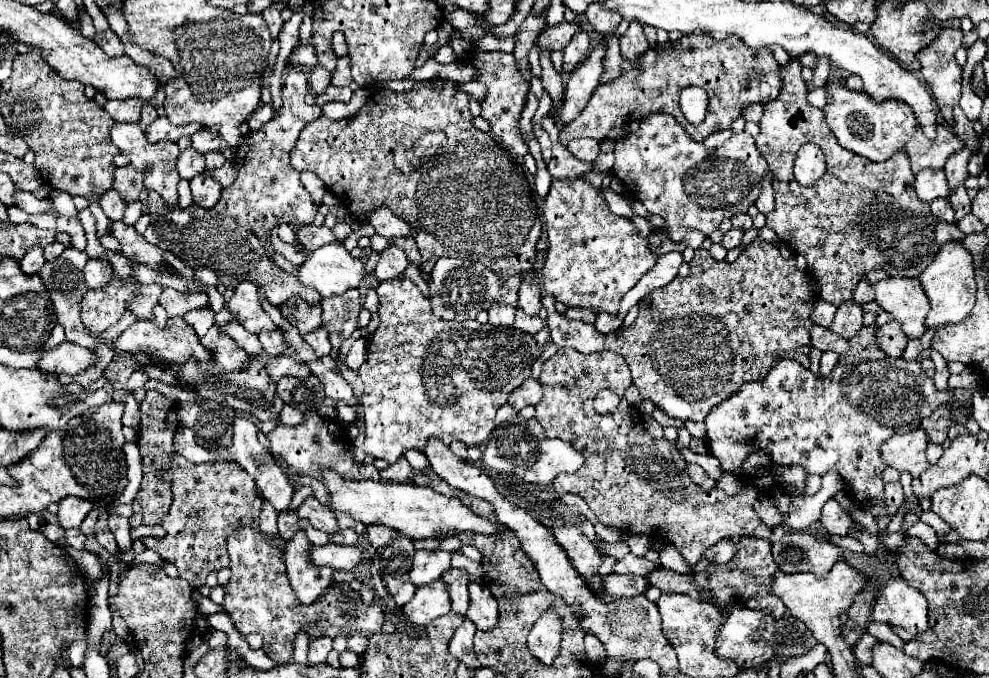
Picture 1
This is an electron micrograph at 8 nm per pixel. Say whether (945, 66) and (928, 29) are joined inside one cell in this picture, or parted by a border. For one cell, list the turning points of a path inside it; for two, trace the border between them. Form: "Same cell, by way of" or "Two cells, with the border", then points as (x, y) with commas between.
Two cells, with the border (916, 59), (916, 55), (921, 50), (924, 50), (924, 47), (928, 48), (931, 46), (932, 41), (938, 37), (941, 26)

